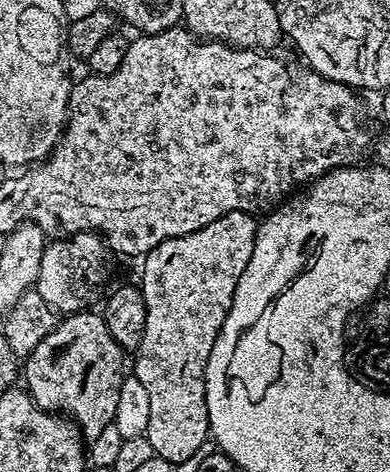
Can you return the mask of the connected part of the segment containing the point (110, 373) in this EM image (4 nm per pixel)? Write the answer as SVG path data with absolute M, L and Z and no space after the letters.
M93 312L62 316L23 361L23 385L33 402L49 413L68 417L85 439L95 438L113 423L121 380L127 375L126 350L107 331L104 316Z

